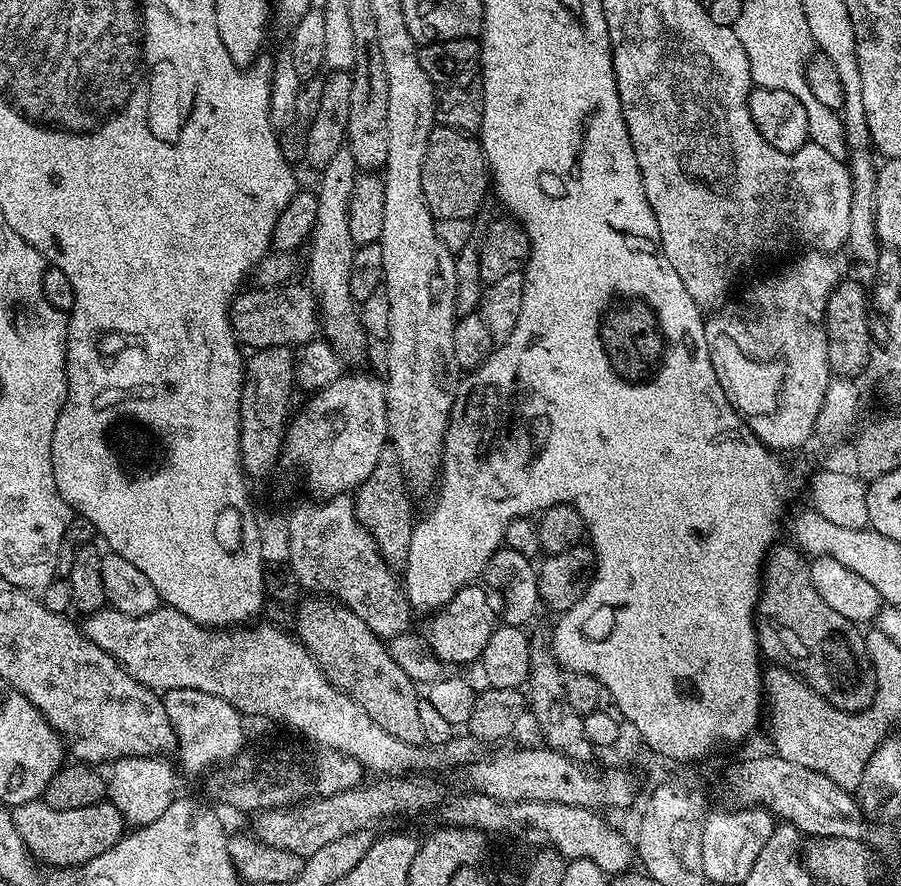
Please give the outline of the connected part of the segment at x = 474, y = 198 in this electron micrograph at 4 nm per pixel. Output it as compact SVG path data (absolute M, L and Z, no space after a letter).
M433 127L426 146L426 158L422 162L422 194L436 220L472 220L475 217L484 199L490 196L488 160L475 135L459 132L456 128Z

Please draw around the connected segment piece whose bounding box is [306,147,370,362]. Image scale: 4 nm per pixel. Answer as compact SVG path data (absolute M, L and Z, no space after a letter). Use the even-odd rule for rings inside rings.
M347 147L338 150L334 158L319 173L320 188L318 198L318 218L310 237L310 264L308 266L307 287L316 297L319 309L319 327L323 339L345 361L360 360L370 345L370 337L364 330L361 313L355 298L350 294L350 262L358 245L350 238L350 190L354 190L354 178L358 169Z

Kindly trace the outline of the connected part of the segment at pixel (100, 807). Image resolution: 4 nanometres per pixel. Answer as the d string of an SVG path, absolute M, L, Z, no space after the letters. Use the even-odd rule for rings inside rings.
M31 800L12 808L14 830L22 838L29 852L41 865L53 869L71 868L90 862L102 853L111 850L121 836L125 835L126 825L122 814L110 802L82 806L78 810L54 810L43 800Z

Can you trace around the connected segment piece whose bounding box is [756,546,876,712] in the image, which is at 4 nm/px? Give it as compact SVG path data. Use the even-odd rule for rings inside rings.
M792 546L779 548L771 553L763 569L760 600L756 603L756 643L760 645L763 659L772 660L768 662L775 667L786 668L805 680L818 695L826 698L826 702L838 710L868 711L876 697L876 675L868 663L865 633L852 624L850 618L842 618L842 614L830 610L818 590L814 590L814 582L810 579L810 563L805 553Z

